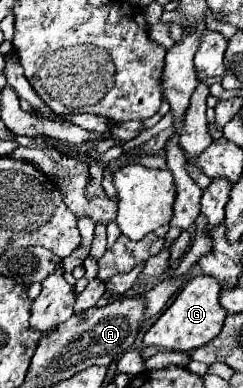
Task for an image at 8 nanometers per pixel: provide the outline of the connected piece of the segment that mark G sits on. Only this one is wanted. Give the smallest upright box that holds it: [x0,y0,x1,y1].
[144,276,226,352]

